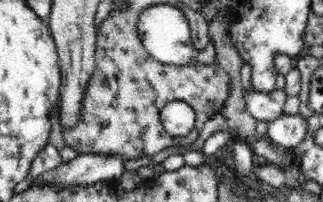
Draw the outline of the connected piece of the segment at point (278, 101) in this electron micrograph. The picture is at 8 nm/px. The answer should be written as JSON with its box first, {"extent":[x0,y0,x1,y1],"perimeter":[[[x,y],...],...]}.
{"extent":[244,88,288,123],"perimeter":[[[247,88],[244,90],[246,105],[249,112],[254,115],[257,121],[266,123],[276,120],[284,112],[284,104],[288,94],[285,89],[275,89],[270,93],[249,93]]]}

